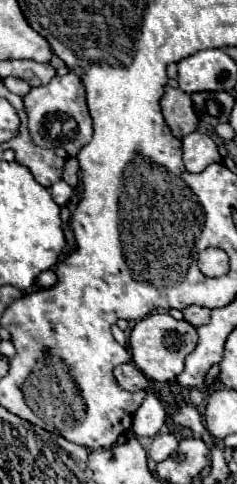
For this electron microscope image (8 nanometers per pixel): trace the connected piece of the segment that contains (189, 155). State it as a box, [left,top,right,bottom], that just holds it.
[183,131,221,173]

